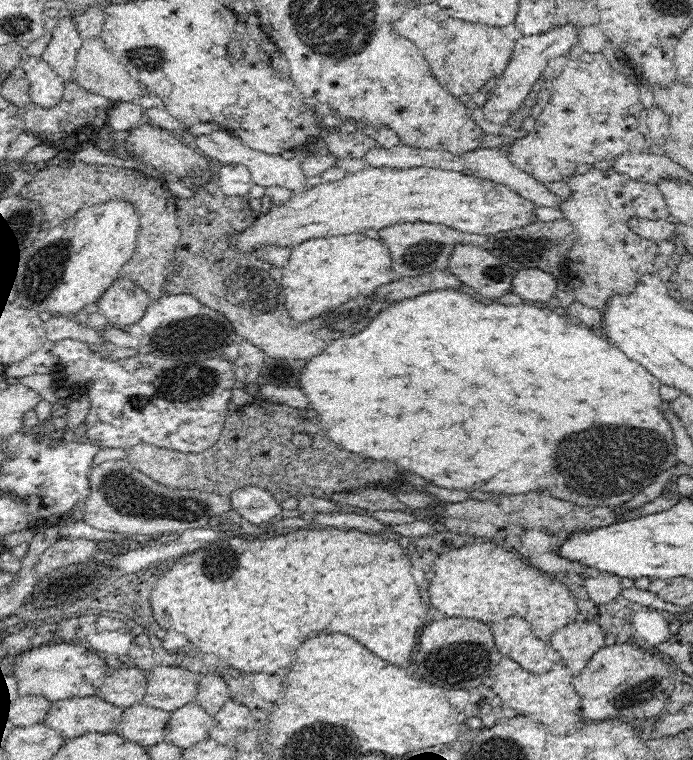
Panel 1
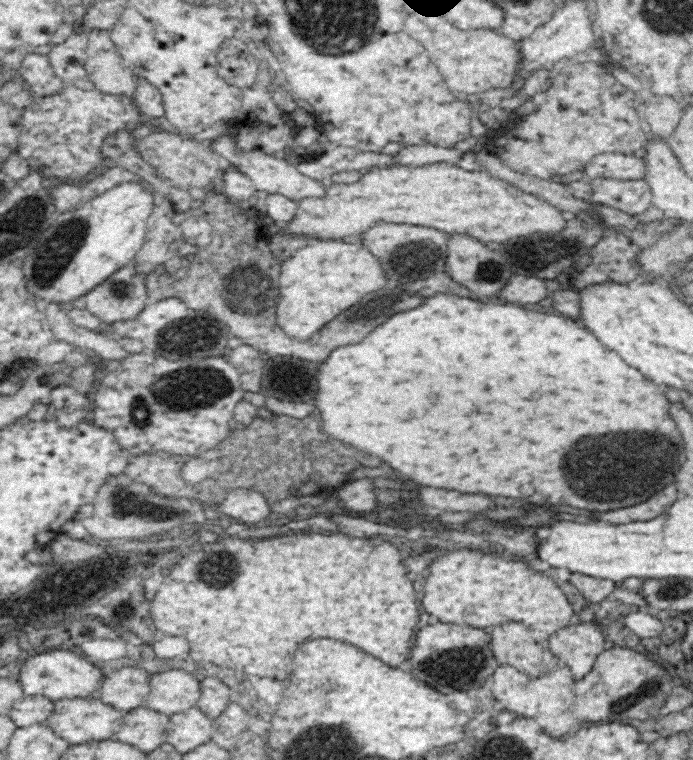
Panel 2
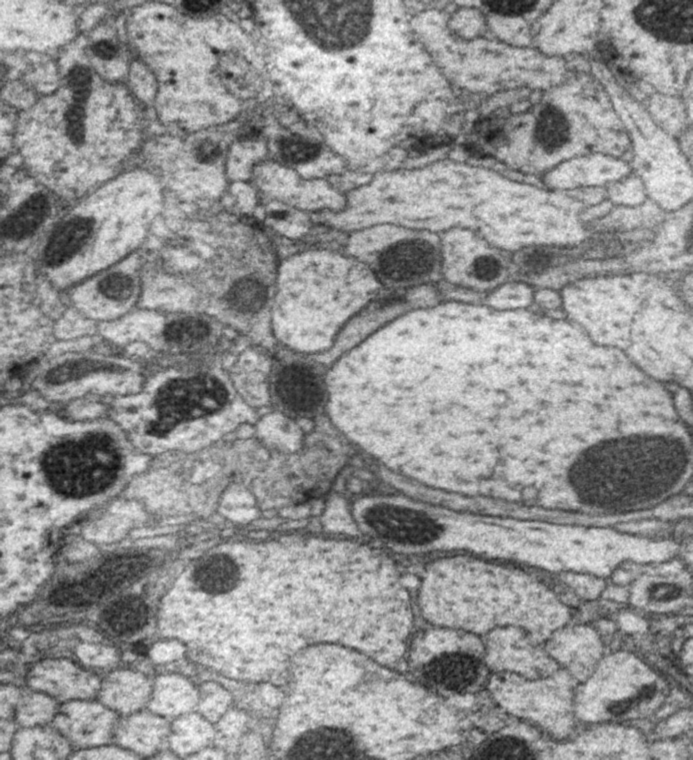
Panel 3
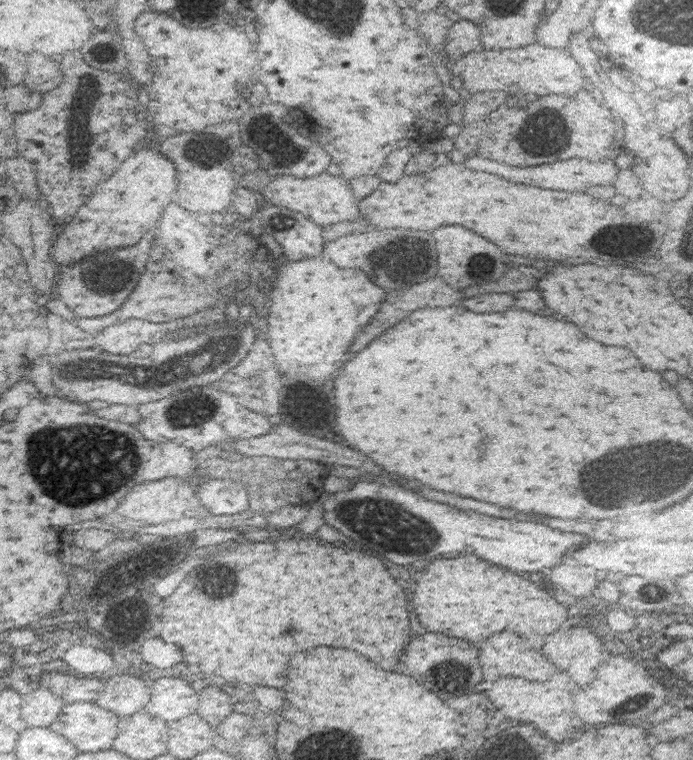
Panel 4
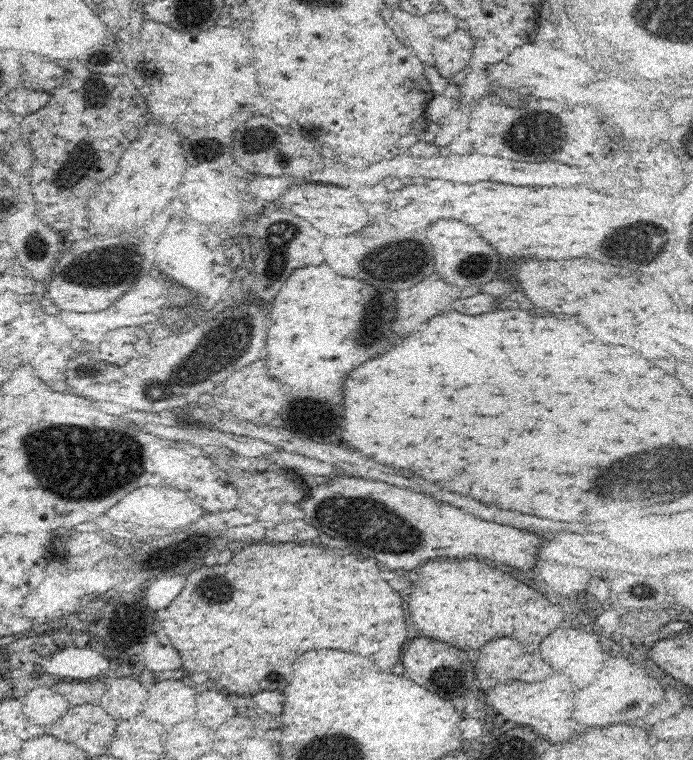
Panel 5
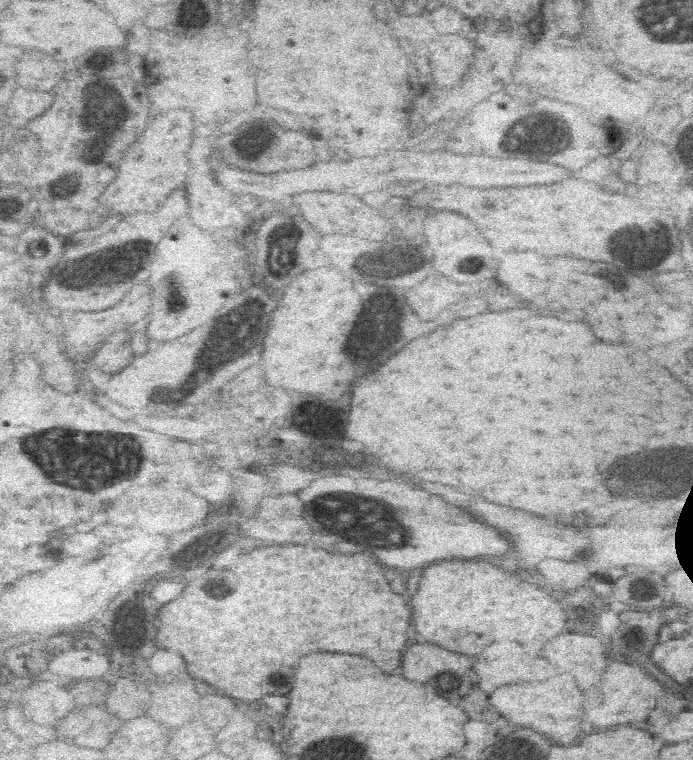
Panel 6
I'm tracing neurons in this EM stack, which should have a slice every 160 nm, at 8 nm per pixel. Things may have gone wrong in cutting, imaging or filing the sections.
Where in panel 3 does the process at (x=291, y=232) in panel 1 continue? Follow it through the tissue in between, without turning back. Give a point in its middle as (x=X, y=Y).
(x=510, y=214)

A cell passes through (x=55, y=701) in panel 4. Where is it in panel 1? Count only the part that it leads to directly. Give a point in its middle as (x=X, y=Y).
(x=26, y=711)

